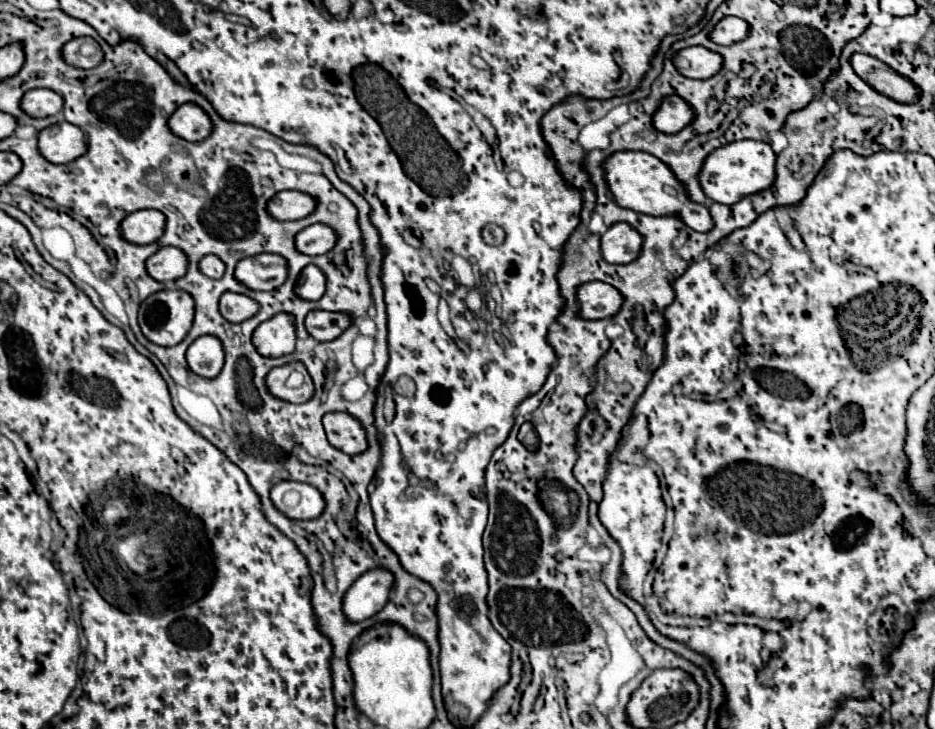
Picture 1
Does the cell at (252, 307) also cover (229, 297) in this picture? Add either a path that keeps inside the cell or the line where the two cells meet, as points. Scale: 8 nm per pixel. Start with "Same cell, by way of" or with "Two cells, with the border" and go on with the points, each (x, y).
Same cell, by way of (241, 301)

